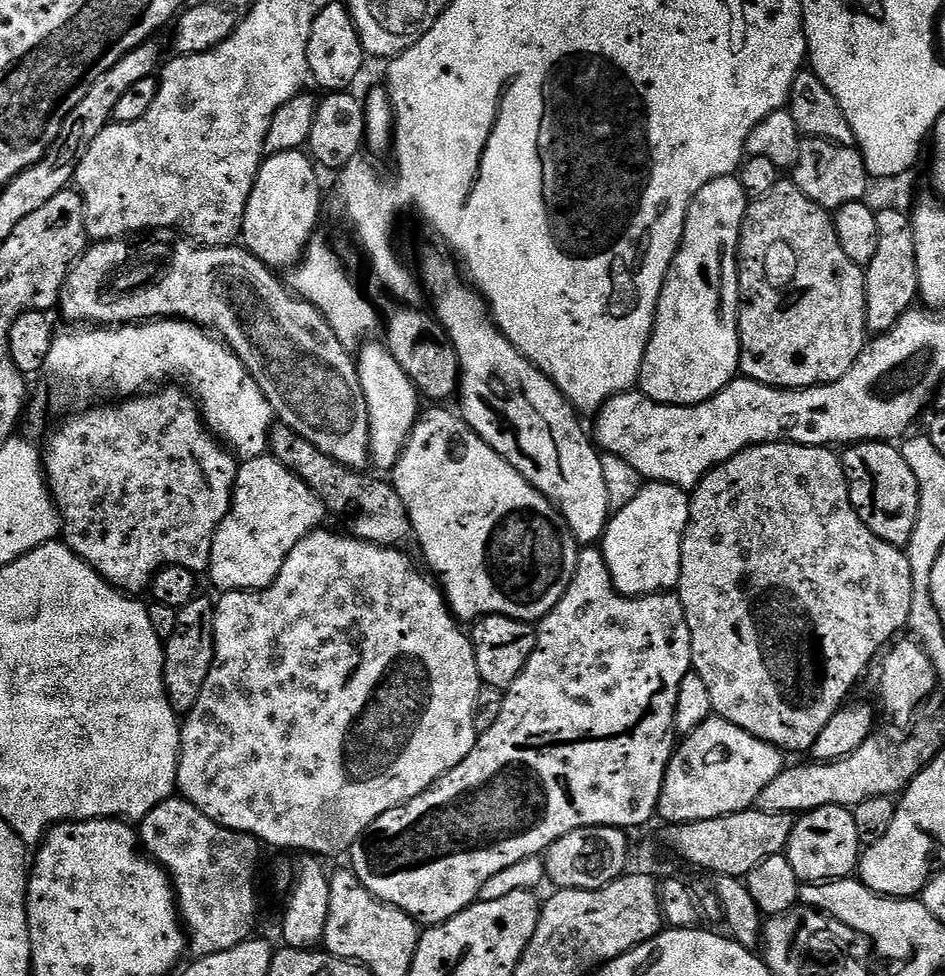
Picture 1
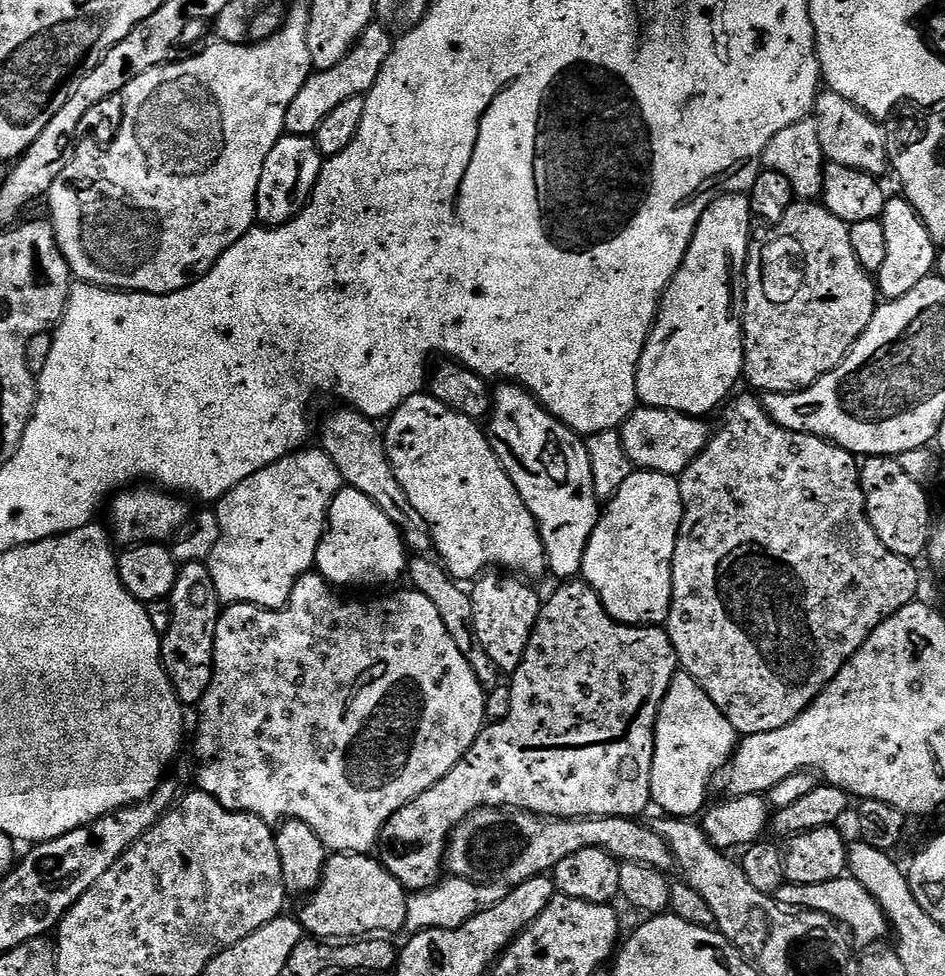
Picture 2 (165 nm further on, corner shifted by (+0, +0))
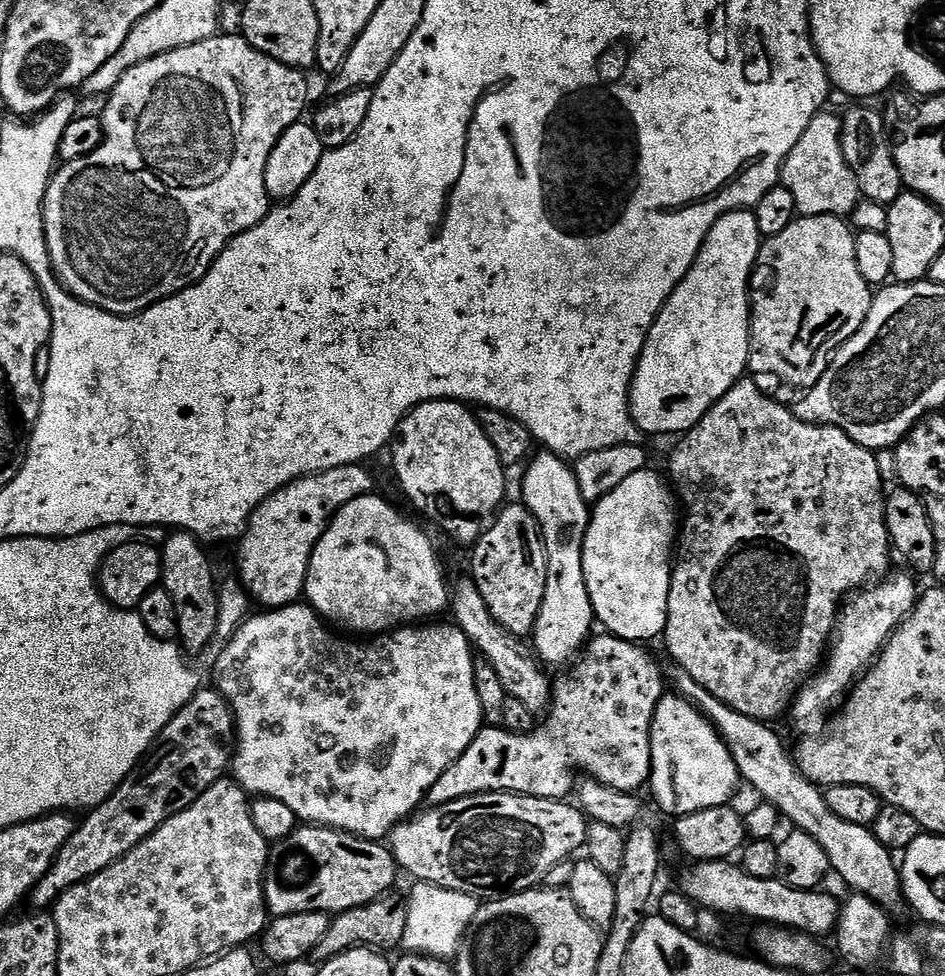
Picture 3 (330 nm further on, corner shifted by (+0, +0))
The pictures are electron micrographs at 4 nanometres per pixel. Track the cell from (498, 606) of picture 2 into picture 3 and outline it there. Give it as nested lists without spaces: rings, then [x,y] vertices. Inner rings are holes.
[[[522,502],[505,503],[495,513],[491,523],[481,531],[476,543],[471,545],[470,552],[471,578],[478,586],[482,598],[486,598],[486,606],[490,606],[494,622],[498,622],[498,626],[502,626],[510,634],[521,638],[531,637],[538,610],[542,610],[548,577],[546,550],[540,537],[540,527],[531,510]]]

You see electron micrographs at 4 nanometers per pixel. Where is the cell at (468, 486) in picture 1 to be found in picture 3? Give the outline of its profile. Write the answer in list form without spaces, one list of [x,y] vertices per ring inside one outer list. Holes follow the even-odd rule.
[[[428,400],[413,408],[396,427],[391,452],[396,480],[409,502],[460,544],[475,544],[482,525],[505,503],[506,470],[473,409],[463,403]]]

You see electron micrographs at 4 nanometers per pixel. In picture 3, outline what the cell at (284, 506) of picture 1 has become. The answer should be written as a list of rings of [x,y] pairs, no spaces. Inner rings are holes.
[[[358,463],[338,466],[334,470],[326,470],[313,476],[303,476],[301,480],[279,488],[257,506],[252,517],[248,519],[248,527],[245,528],[243,536],[239,537],[240,549],[236,552],[236,568],[240,571],[238,579],[255,603],[257,600],[260,606],[271,610],[295,604],[304,596],[310,558],[314,554],[314,546],[328,529],[328,523],[336,517],[338,510],[342,510],[342,506],[354,502],[354,498],[362,498],[377,491],[375,478],[364,468],[367,467],[363,463]]]

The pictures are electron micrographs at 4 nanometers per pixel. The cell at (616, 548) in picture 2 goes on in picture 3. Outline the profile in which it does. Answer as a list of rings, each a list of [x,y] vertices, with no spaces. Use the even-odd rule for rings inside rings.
[[[652,471],[630,474],[630,478],[626,478],[618,490],[610,490],[610,494],[595,501],[584,534],[582,566],[595,619],[599,623],[601,620],[611,635],[633,642],[648,642],[644,640],[663,637],[674,567],[674,545],[678,540],[677,497],[669,481],[665,477],[664,481],[658,473]]]

